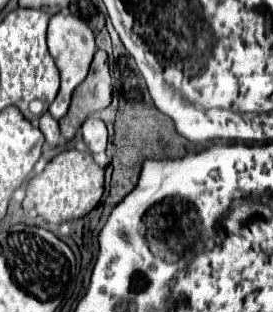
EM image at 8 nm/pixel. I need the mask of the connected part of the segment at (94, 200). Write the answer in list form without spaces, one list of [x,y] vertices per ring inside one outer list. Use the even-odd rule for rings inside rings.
[[[70,149],[56,155],[40,175],[34,175],[30,179],[26,187],[24,207],[36,209],[38,215],[42,215],[48,223],[56,223],[56,225],[64,221],[80,219],[86,213],[90,213],[98,205],[104,193],[104,169],[96,165],[90,151],[88,152],[80,153],[76,149]]]

